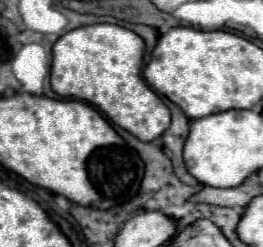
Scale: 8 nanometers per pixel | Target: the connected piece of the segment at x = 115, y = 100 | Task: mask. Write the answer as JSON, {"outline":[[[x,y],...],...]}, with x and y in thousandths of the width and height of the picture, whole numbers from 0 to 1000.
{"outline":[[[365,93],[236,142],[198,198],[198,360],[228,393],[281,393],[373,433],[426,498],[532,571],[586,571],[646,514],[646,441],[540,320],[548,166],[510,126]]]}

